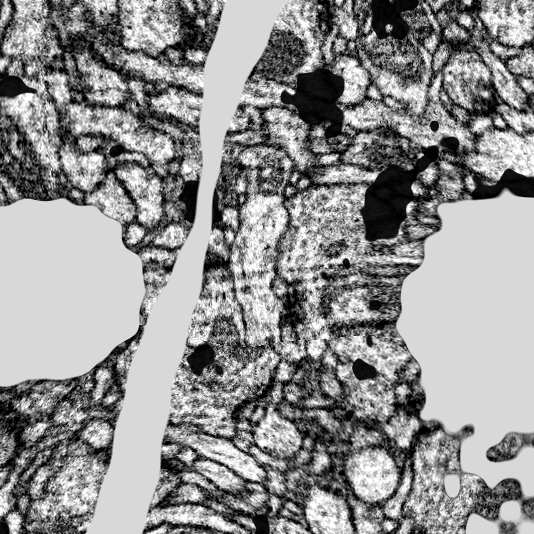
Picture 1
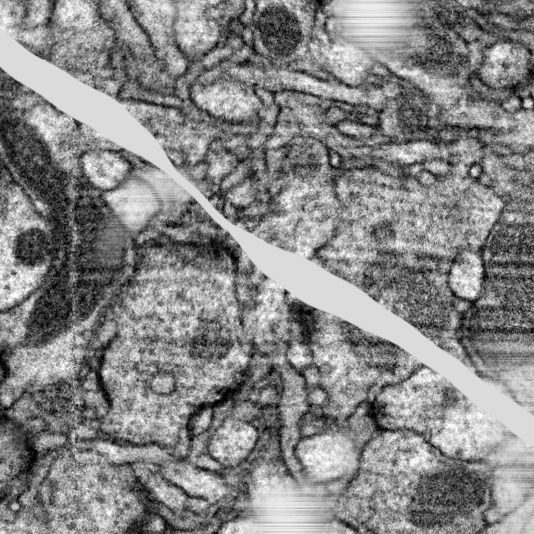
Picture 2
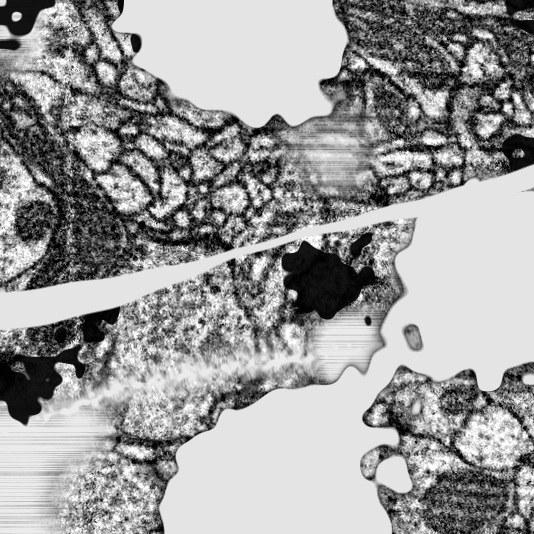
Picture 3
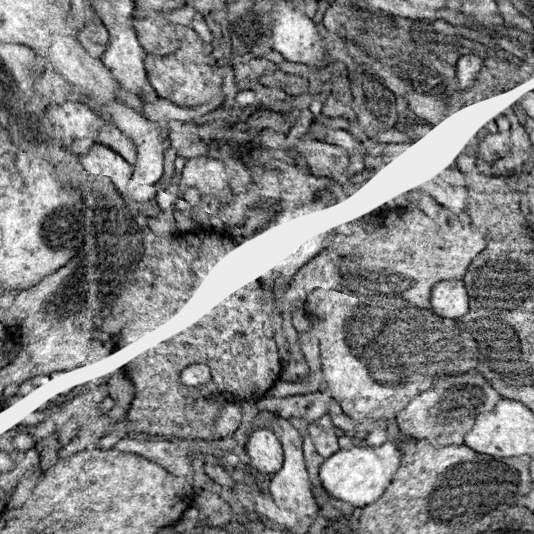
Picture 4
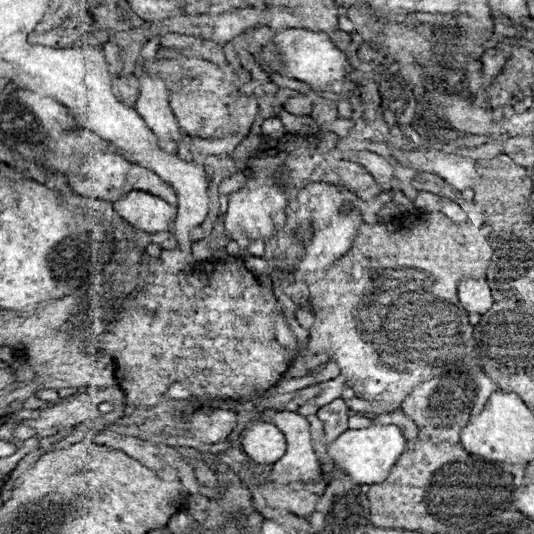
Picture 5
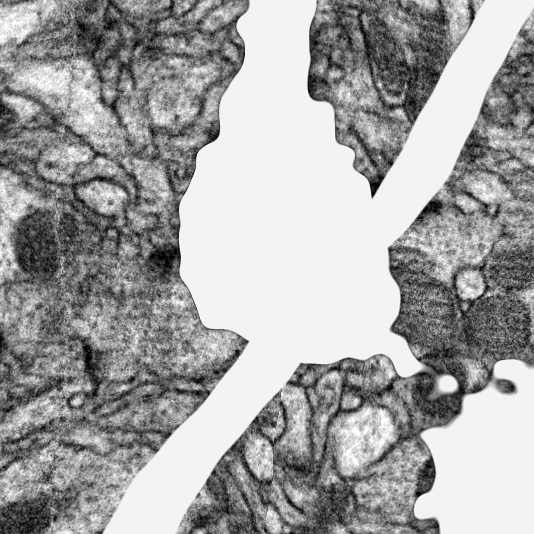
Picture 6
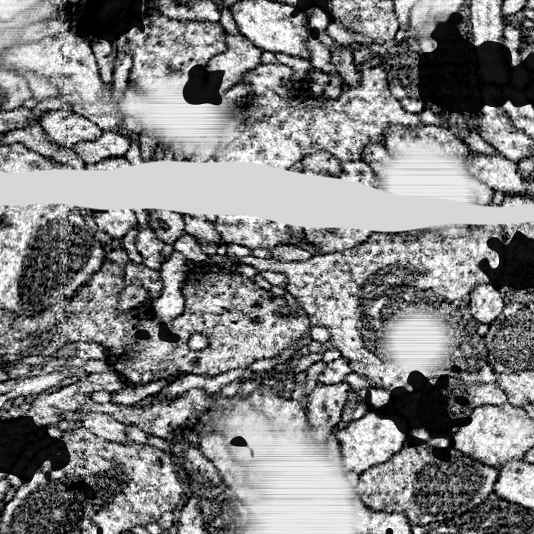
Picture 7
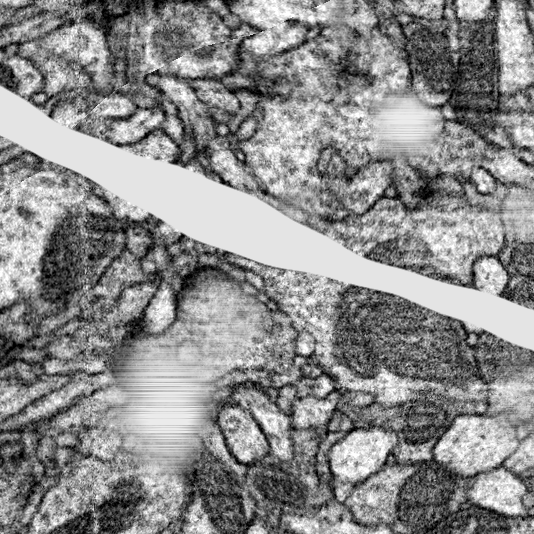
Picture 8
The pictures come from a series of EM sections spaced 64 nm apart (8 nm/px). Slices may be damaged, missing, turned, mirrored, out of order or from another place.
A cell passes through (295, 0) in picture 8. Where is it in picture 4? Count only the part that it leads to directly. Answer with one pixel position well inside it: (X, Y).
(295, 37)

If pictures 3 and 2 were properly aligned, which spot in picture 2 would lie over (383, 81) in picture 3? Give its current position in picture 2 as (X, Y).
(403, 82)

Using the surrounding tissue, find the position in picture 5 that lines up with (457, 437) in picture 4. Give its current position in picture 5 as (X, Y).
(453, 433)

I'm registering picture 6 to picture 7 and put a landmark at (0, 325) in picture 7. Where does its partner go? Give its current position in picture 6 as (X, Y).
(9, 299)

